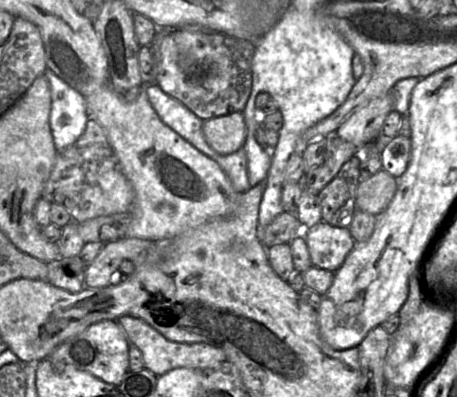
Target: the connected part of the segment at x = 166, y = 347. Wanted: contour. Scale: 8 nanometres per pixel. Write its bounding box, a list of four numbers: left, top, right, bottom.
[116,315,227,376]

